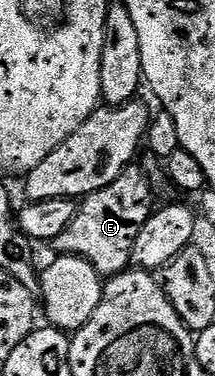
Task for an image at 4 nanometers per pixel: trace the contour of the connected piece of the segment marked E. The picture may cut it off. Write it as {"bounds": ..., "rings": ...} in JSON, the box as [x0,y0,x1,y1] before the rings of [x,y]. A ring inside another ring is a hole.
{"bounds":[51,164,153,279],"rings":[[[131,164],[107,188],[99,188],[99,192],[91,192],[87,197],[80,199],[77,215],[67,229],[51,244],[58,255],[81,257],[95,268],[102,279],[114,278],[130,269],[133,257],[135,236],[139,236],[139,228],[147,224],[153,214],[153,186],[149,178],[137,167]]]}

